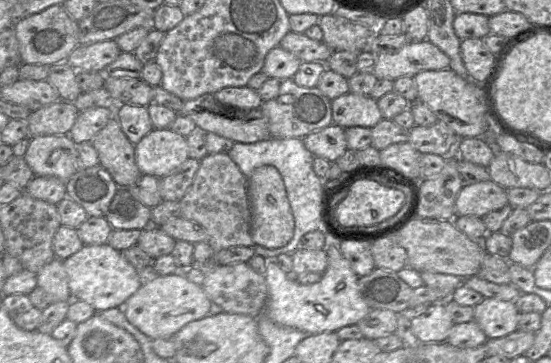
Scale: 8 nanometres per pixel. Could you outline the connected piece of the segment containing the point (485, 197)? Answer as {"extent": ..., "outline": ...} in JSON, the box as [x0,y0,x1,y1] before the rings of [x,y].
{"extent":[456,180,508,216],"outline":[[[492,180],[464,185],[457,195],[456,216],[476,216],[487,214],[508,205],[507,190]]]}

